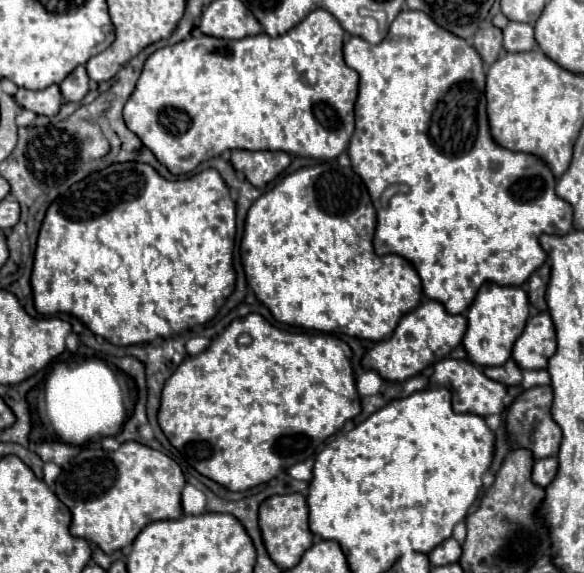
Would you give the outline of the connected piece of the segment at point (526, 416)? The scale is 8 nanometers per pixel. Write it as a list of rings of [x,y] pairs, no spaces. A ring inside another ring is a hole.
[[[549,385],[525,389],[515,399],[515,403],[509,407],[509,413],[507,413],[507,437],[511,447],[529,447],[535,459],[557,455],[561,445],[561,429],[555,425],[551,417],[551,401],[553,401],[553,391]]]

